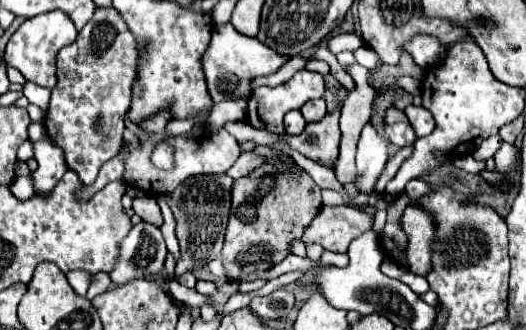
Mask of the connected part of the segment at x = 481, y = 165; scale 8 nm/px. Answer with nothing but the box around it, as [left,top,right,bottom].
[453,156,485,174]

